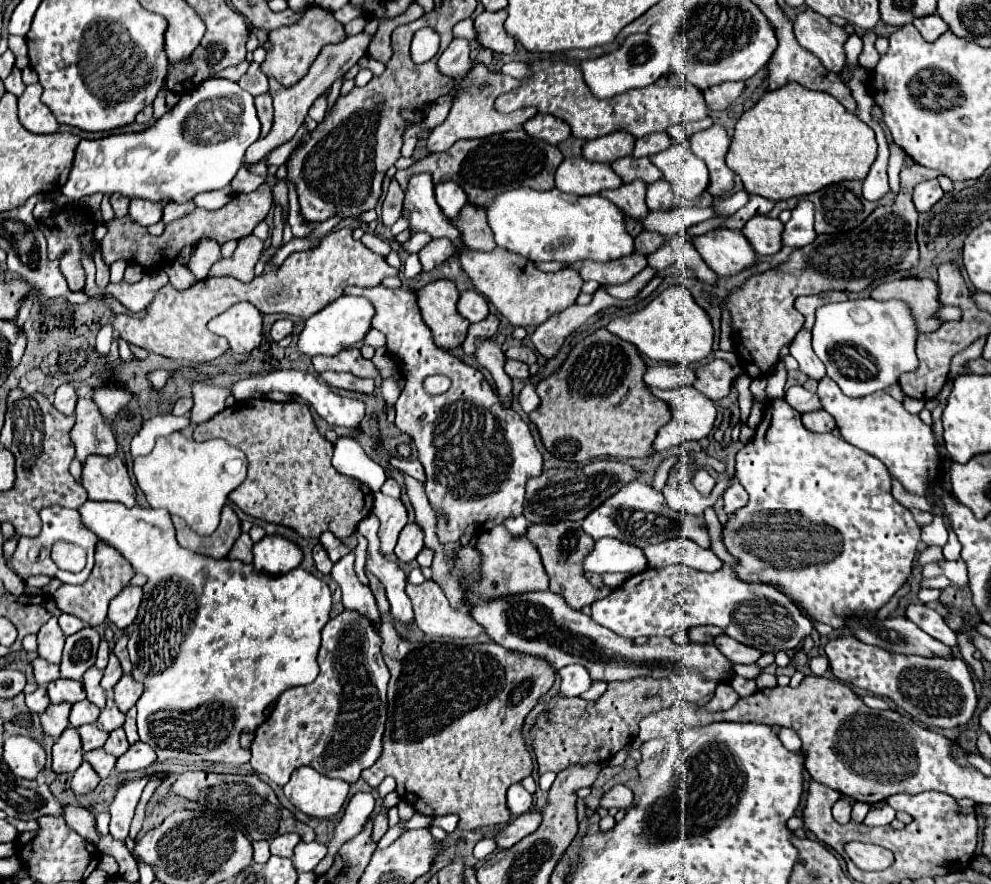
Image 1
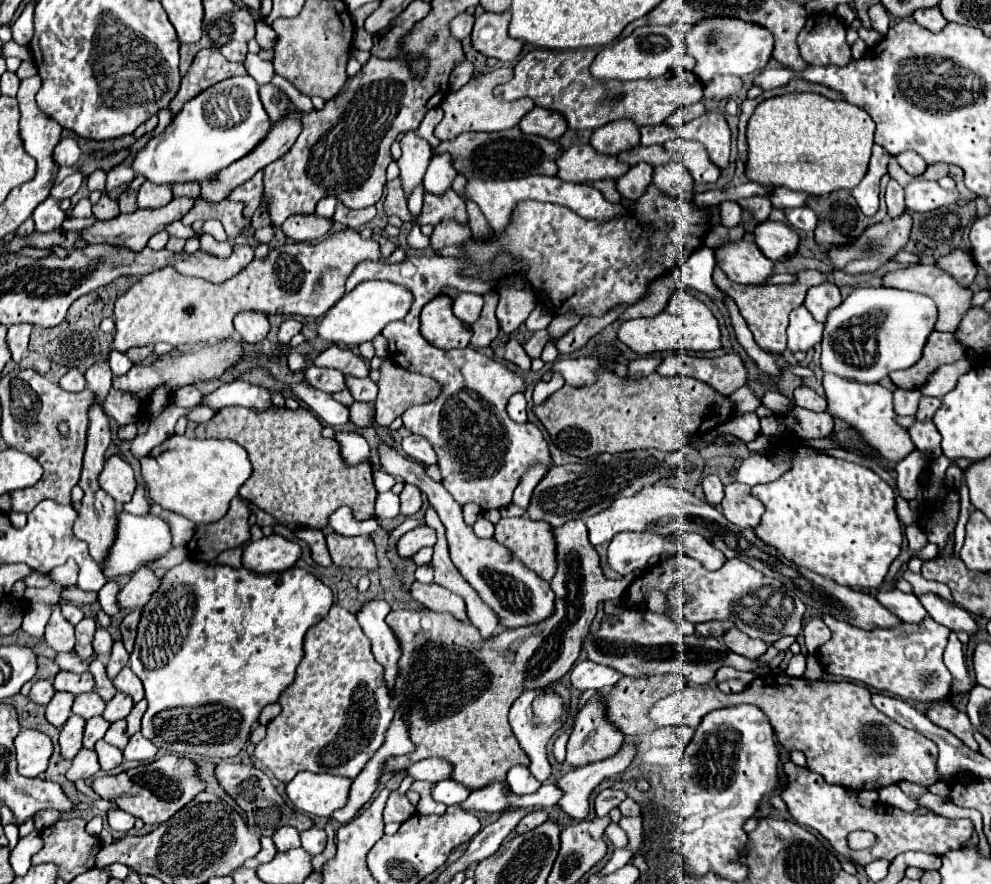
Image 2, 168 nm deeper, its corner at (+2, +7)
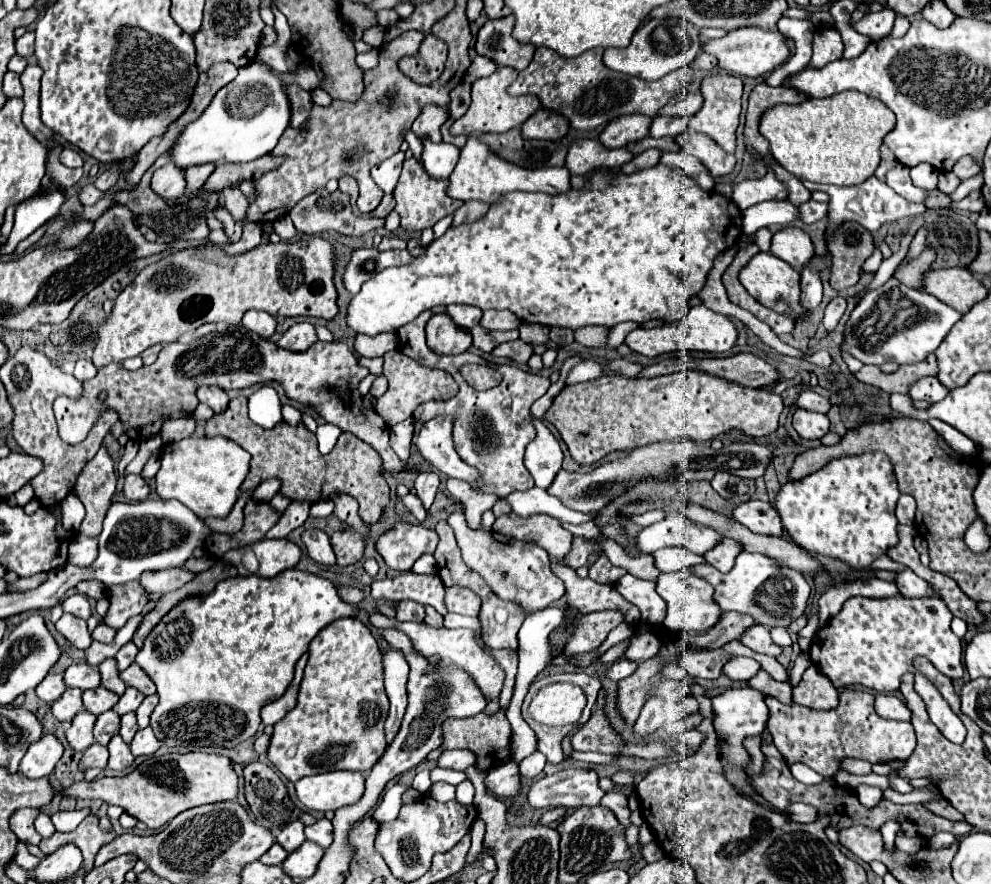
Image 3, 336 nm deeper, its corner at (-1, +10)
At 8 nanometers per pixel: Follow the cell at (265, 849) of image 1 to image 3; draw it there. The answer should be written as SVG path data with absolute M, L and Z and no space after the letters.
M275 842L275 844L271 846L271 850L261 858L261 862L263 862L263 864L279 864L279 866L281 866L287 856L289 856L289 852L285 852L285 850Z

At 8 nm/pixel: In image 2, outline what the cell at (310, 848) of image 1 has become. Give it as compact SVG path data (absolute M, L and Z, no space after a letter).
M312 827L312 829L300 833L300 841L302 841L302 849L306 849L306 853L310 853L314 857L314 855L320 855L326 847L326 833L324 833L324 829Z

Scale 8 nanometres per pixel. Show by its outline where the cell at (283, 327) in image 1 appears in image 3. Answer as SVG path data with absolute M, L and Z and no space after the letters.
M299 322L293 324L279 340L277 346L285 348L289 352L305 352L309 346L313 346L317 342L317 332L315 326L309 322Z

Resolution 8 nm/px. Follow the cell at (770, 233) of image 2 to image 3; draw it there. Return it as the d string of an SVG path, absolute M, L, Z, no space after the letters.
M789 226L779 230L773 236L771 252L777 258L791 264L797 272L801 272L803 266L807 266L809 260L813 258L813 244L811 244L811 238L803 230Z

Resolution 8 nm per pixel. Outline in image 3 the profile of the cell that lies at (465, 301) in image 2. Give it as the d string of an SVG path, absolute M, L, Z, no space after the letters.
M449 304L447 306L447 314L451 316L451 320L465 330L471 330L475 324L479 324L481 320L481 310L473 308L473 306L465 306L465 304Z

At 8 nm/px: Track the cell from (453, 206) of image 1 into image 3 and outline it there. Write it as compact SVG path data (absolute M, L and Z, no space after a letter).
M423 138L423 154L421 162L423 168L429 170L433 178L449 178L459 158L459 148L447 142L431 142L429 138Z

